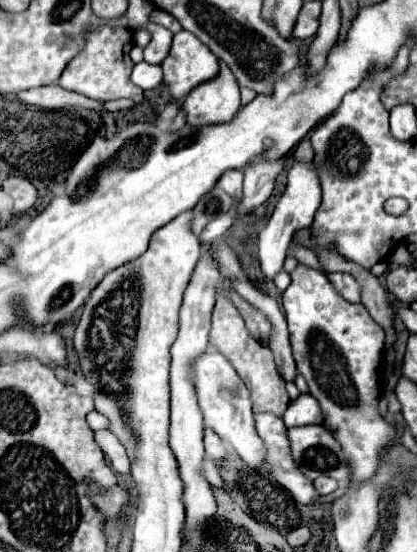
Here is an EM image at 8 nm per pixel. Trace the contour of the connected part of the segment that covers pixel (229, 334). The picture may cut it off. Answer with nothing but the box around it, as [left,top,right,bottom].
[209,297,289,417]

